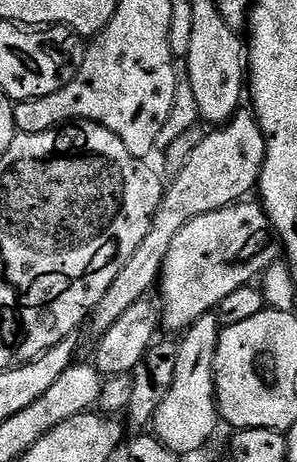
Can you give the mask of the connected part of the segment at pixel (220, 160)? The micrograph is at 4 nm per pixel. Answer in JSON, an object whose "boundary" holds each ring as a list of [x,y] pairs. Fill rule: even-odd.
{"boundary":[[[242,107],[225,125],[210,132],[214,133],[208,134],[203,141],[199,140],[182,168],[173,174],[174,182],[165,186],[152,227],[148,227],[148,235],[144,235],[144,243],[136,247],[132,259],[128,259],[120,275],[116,275],[116,283],[104,291],[104,299],[100,299],[98,306],[92,310],[88,326],[95,338],[102,337],[108,327],[112,327],[112,323],[116,323],[116,319],[132,307],[132,303],[143,300],[149,294],[146,292],[159,284],[168,247],[172,247],[172,239],[176,239],[176,231],[180,231],[180,227],[200,215],[227,209],[255,192],[266,154],[266,139],[258,126],[257,117],[249,108]]]}

